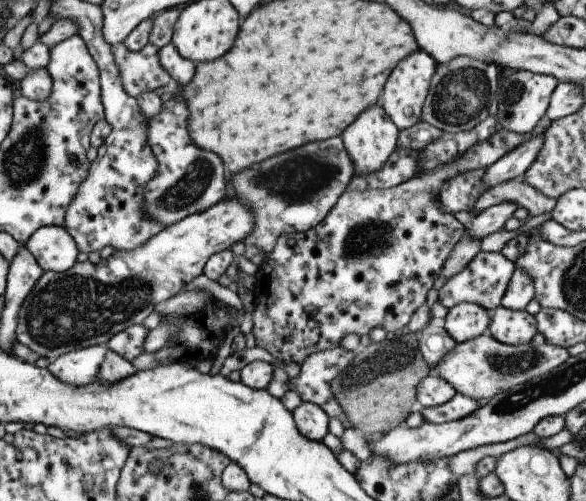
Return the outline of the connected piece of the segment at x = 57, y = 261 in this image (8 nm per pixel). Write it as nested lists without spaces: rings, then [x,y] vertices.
[[[43,226],[35,230],[25,242],[26,250],[43,271],[64,272],[77,257],[77,246],[61,226]]]

